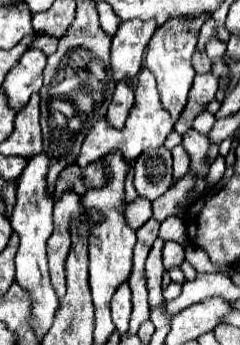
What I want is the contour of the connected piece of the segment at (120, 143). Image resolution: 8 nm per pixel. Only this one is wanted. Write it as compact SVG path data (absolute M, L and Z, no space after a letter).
M142 69L138 75L135 88L135 105L130 110L123 129L114 129L106 119L100 119L96 123L96 127L92 127L92 131L86 135L84 143L82 143L82 151L78 157L78 165L86 167L92 161L98 161L114 151L120 151L124 161L134 161L140 153L144 153L144 149L158 149L164 145L164 139L168 137L168 133L174 129L174 121L170 119L168 111L164 111L160 97L158 97L158 89L156 89L156 81L154 75L148 69Z

